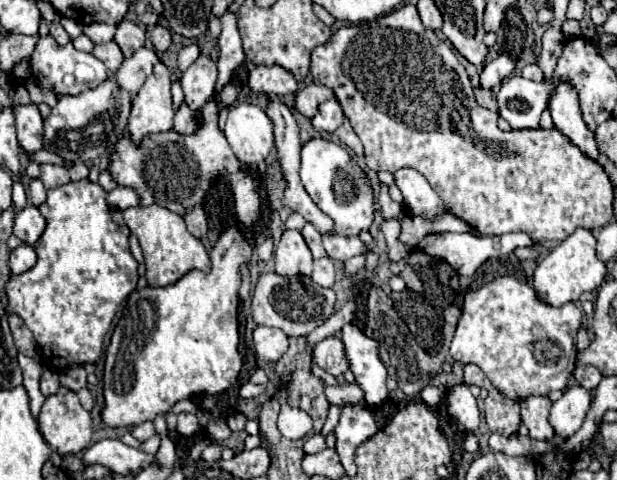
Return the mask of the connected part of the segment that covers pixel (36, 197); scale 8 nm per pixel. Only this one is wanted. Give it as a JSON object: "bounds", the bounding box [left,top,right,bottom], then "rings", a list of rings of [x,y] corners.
{"bounds":[30,179,46,207],"rings":[[[32,179],[30,181],[30,201],[36,207],[40,207],[46,201],[46,189],[44,189],[44,185],[42,185],[40,179]]]}

